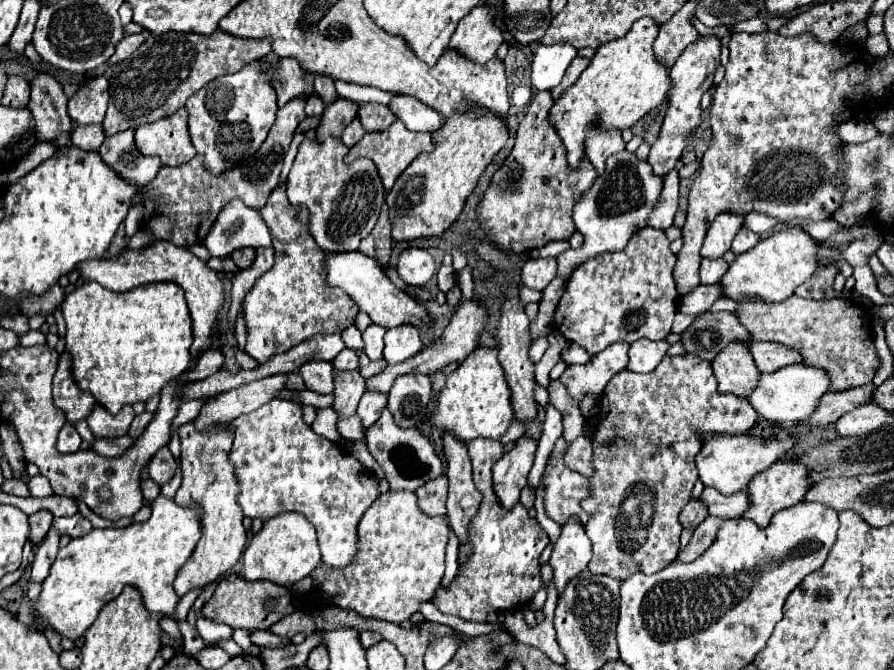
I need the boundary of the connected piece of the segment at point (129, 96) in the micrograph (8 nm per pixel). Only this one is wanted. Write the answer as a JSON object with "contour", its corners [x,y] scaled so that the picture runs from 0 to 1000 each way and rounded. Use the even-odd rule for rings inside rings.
{"contour":[[[246,43],[230,55],[217,49],[183,49],[179,55],[166,52],[163,64],[148,85],[125,100],[125,142],[114,193],[123,204],[134,196],[152,193],[168,181],[192,172],[206,160],[215,139],[219,139],[237,118],[264,109],[280,91],[289,91],[300,79],[302,67],[298,67],[298,61],[271,61]]]}

